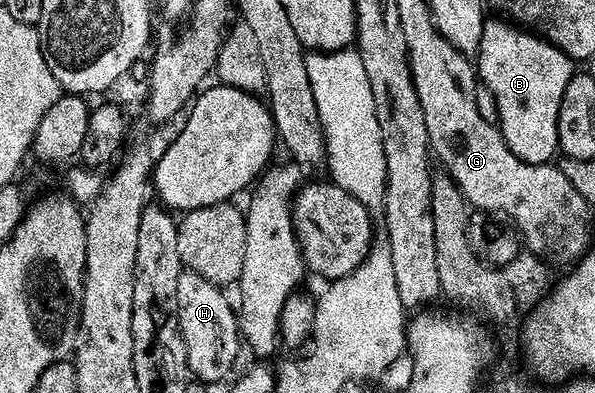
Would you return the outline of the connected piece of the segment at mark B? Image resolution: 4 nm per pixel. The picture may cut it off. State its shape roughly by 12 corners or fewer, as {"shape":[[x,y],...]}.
{"shape":[[500,17],[484,24],[478,79],[510,153],[560,151],[574,60]]}

